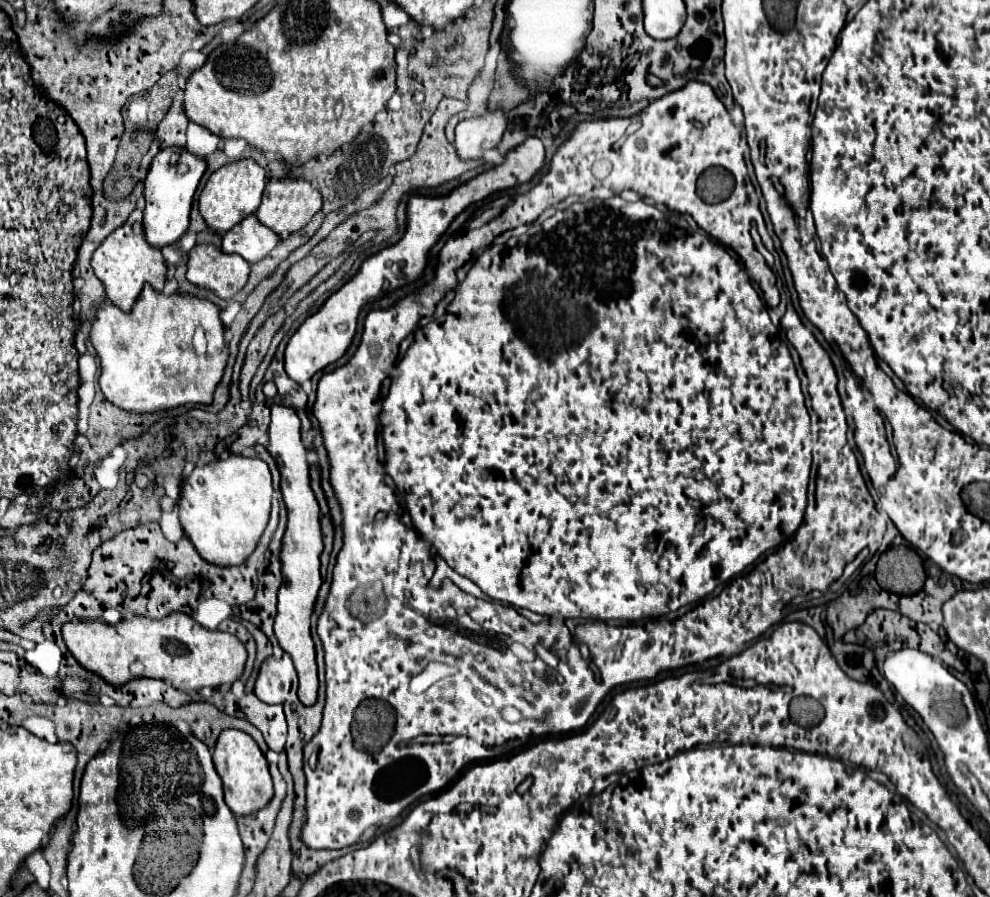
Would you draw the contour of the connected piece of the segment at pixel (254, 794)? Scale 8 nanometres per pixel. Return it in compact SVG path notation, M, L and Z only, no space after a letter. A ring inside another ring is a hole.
M223 730L213 748L213 762L217 774L223 780L225 802L235 816L253 814L261 810L269 802L269 798L273 798L273 782L267 768L267 760L259 746L253 742L253 738L249 738L249 734L241 730Z

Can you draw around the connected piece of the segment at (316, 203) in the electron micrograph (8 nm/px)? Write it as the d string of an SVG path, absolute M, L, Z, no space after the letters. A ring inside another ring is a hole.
M271 178L265 186L263 200L255 216L259 218L259 222L269 226L277 234L291 234L301 230L313 218L313 214L319 212L319 208L321 208L321 192L313 188L311 182L303 178L283 178L283 180Z

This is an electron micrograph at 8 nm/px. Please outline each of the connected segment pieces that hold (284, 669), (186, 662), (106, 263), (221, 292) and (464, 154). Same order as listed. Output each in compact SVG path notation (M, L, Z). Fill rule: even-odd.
M283 654L281 658L269 656L259 668L255 680L255 694L267 704L283 704L289 700L293 680L297 680L297 672L291 658L287 654Z
M173 612L161 620L131 616L117 624L97 620L77 624L67 622L63 624L63 640L83 668L95 672L113 686L129 682L133 678L129 666L139 660L147 678L161 678L173 688L193 694L207 686L217 688L223 684L233 684L243 674L247 660L247 650L241 646L241 640L229 632L207 630L183 612Z
M135 208L127 222L103 240L103 244L95 250L91 258L91 266L95 270L95 276L103 282L107 298L113 300L113 304L117 304L121 310L131 310L145 282L149 282L155 290L163 290L167 274L165 258L161 254L161 248L149 246L149 242L145 240L141 208Z
M195 244L187 254L187 280L213 290L219 298L233 298L247 282L249 264L239 254L225 254L215 244Z
M501 108L485 116L461 120L455 128L455 148L463 160L481 158L485 150L495 148L507 126L507 116Z

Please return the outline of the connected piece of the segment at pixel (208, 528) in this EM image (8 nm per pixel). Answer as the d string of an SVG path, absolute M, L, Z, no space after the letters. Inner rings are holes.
M231 454L225 460L217 460L213 464L205 466L195 466L193 472L183 480L181 486L181 498L177 502L179 508L179 522L187 534L187 538L193 542L197 552L211 564L217 566L237 566L245 562L245 558L255 550L267 520L269 520L269 510L271 510L271 472L267 462L261 458L247 458L239 454Z

